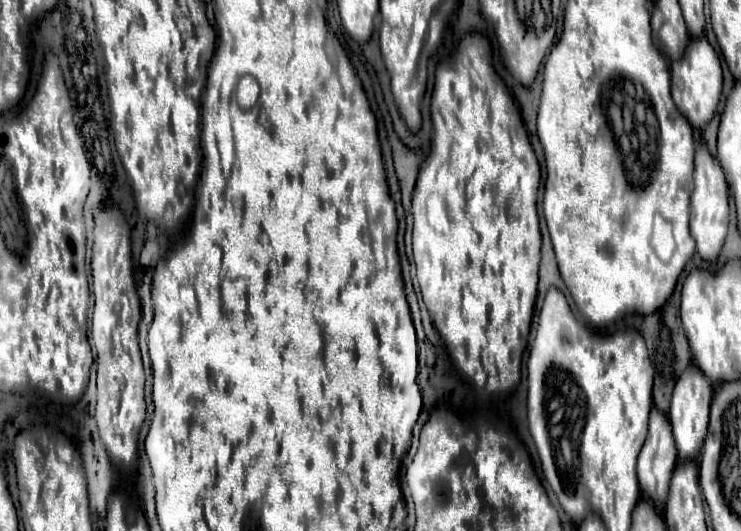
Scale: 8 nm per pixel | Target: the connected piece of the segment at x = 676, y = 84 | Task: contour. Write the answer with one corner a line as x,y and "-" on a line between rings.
702,35
698,41
690,37
690,45
686,45
686,53
678,61
672,63
672,99
676,107
682,111
682,115
690,121
690,125
700,131
706,127
706,123
712,119
720,93
722,93
722,65
720,57
716,55
710,41

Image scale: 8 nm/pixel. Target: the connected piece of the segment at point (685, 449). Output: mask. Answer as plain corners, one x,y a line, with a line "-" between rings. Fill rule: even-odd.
694,363
690,365
690,369
686,369
686,373
682,373
682,377
678,377
670,401
670,411
668,411
676,449
678,449
678,461
692,461
698,457
708,427
712,393
714,387
710,385
710,381
706,381
706,377
702,377
702,373
698,373
698,369
694,369

